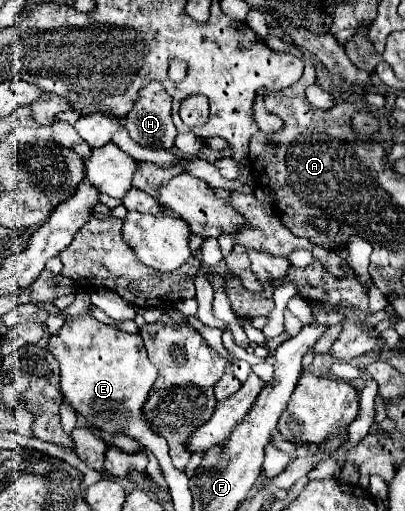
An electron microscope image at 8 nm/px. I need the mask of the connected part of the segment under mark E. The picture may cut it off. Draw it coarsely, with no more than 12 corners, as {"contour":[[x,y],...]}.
{"contour":[[85,313],[47,349],[91,427],[173,467],[141,411],[157,369],[141,335]]}

